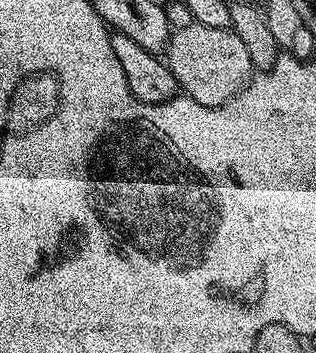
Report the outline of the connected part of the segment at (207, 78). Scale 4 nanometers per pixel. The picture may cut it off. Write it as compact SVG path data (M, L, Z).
M188 23L185 29L177 28L172 36L168 38L166 50L166 64L174 75L177 86L187 96L193 97L203 105L224 105L232 100L254 76L254 68L251 57L246 46L238 35L231 29L219 29L218 27L202 27L195 23Z

